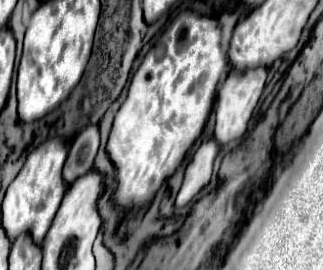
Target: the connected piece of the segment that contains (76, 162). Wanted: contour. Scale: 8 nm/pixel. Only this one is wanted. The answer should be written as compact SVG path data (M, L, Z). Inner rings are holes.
M89 125L69 145L69 157L63 169L63 179L67 185L71 185L79 175L85 175L93 169L97 149L99 149L99 129L95 125Z

